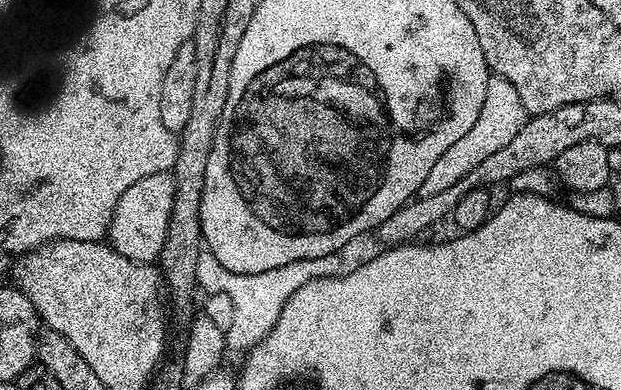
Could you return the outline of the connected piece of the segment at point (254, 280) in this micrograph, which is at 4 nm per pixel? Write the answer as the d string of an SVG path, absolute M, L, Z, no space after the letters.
M204 250L197 257L196 284L203 287L211 295L224 295L231 302L231 324L225 327L225 343L228 348L245 353L257 344L277 325L277 317L281 317L281 309L285 309L285 301L301 289L301 285L309 285L309 281L324 279L330 275L338 275L345 264L339 260L338 254L325 257L309 257L301 261L293 261L290 265L280 265L278 269L265 269L265 273L233 273L225 269L213 257L213 253Z

